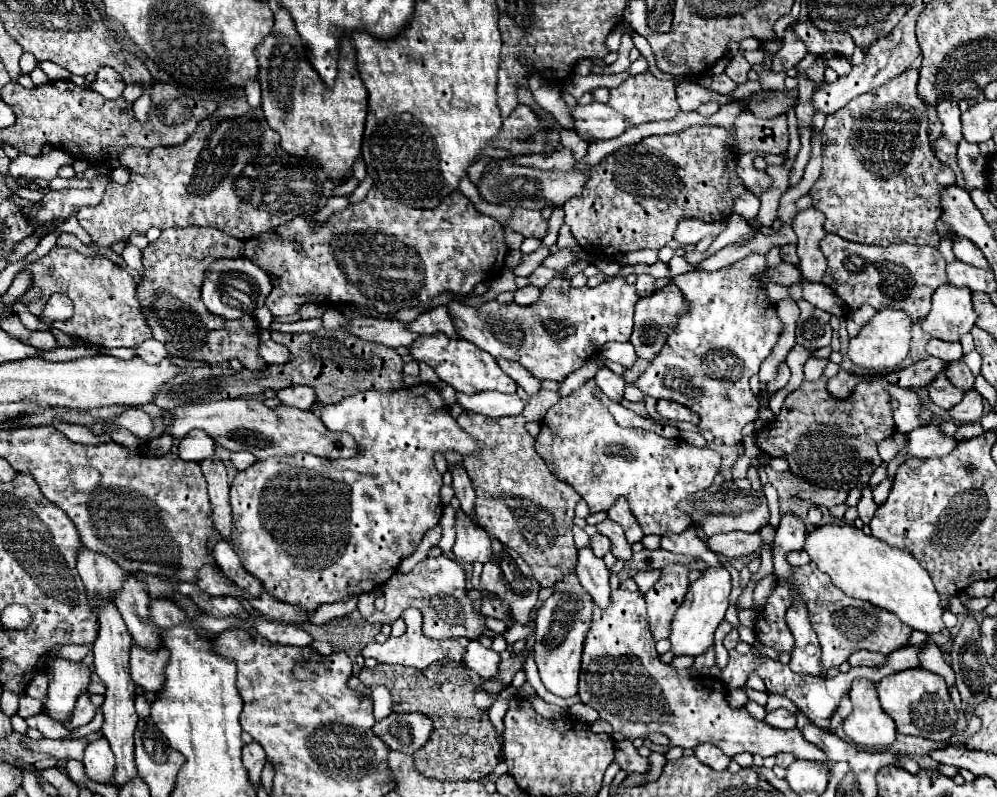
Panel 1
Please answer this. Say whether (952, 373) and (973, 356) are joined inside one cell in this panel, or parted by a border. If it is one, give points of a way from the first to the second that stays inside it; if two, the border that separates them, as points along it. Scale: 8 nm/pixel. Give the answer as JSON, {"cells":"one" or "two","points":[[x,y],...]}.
{"cells":"two","points":[[962,360],[965,362],[965,365],[967,365],[967,367],[969,367],[969,369],[973,372],[973,375],[976,376]]}

